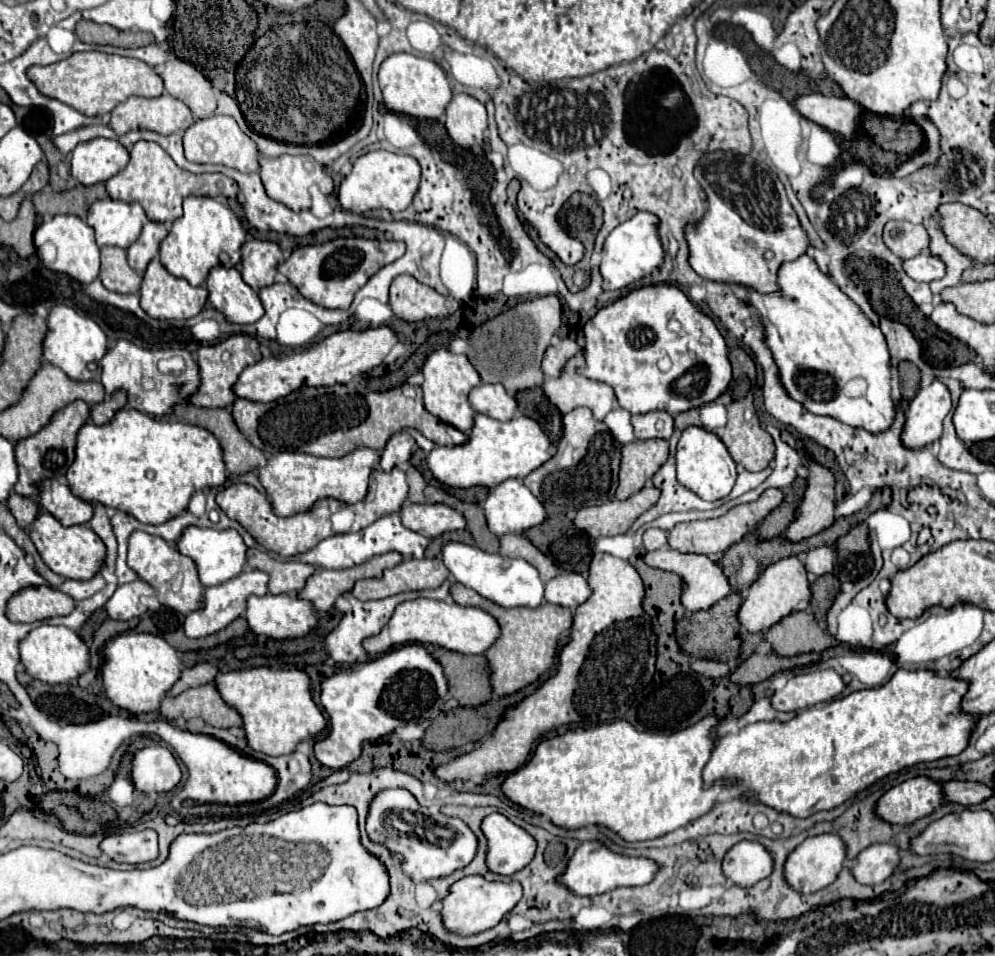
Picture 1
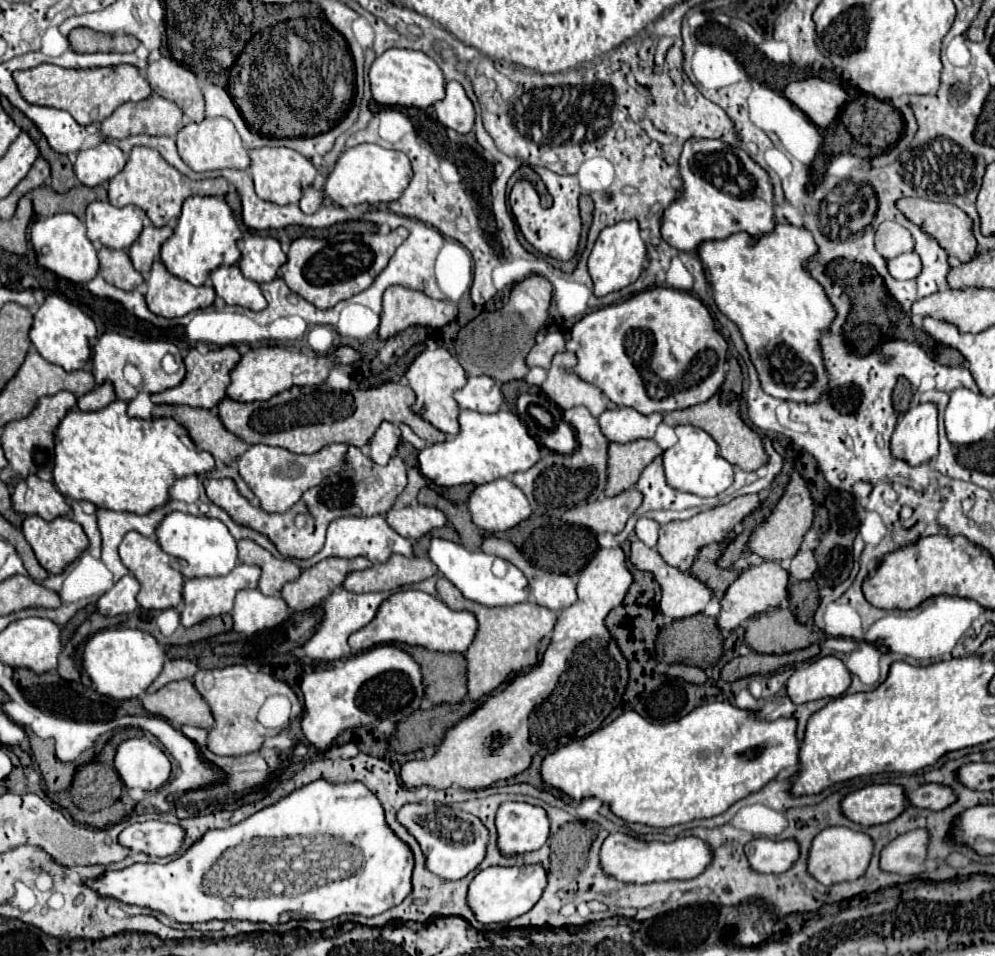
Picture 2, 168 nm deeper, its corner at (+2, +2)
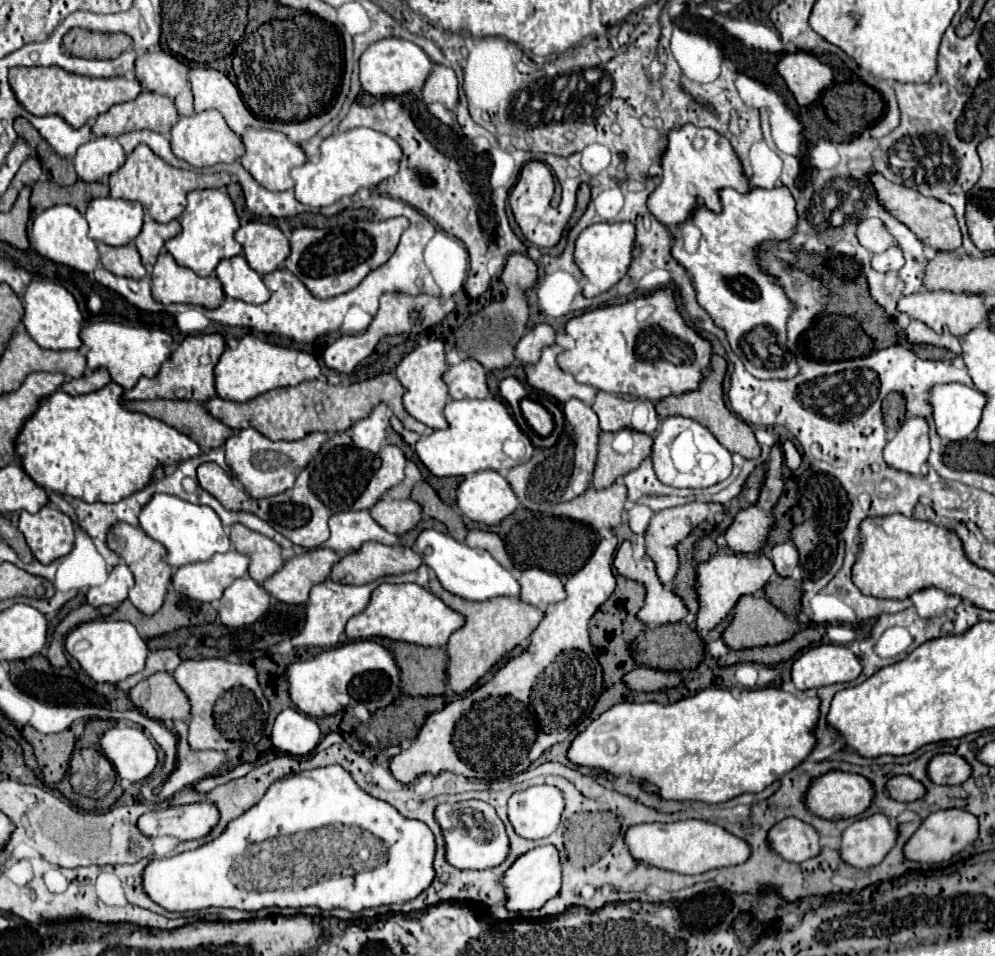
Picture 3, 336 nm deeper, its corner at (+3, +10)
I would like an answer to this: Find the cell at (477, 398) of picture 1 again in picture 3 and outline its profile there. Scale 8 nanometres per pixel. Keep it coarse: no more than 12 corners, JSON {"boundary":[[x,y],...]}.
{"boundary":[[464,359],[444,373],[452,399],[490,397],[488,371]]}

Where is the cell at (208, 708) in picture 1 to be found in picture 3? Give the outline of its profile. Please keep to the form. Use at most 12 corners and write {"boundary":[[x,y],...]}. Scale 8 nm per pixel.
{"boundary":[[156,673],[130,689],[148,717],[190,721],[190,699],[172,673]]}

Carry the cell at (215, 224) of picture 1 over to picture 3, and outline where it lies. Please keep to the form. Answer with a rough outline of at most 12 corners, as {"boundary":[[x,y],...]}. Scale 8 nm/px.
{"boundary":[[188,193],[166,251],[200,277],[242,253],[228,193]]}

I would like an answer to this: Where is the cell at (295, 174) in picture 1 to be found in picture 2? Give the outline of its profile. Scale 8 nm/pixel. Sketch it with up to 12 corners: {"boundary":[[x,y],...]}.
{"boundary":[[287,147],[251,149],[255,193],[297,203],[317,177],[313,163]]}

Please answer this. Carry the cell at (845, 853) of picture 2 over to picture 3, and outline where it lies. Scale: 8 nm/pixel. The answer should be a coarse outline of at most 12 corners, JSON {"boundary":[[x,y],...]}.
{"boundary":[[884,815],[844,829],[838,851],[856,869],[878,865],[896,829]]}

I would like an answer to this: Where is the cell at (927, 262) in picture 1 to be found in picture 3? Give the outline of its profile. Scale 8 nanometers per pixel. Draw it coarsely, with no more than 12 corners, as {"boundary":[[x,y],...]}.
{"boundary":[[890,247],[872,257],[876,271],[900,271],[904,255],[900,247]]}

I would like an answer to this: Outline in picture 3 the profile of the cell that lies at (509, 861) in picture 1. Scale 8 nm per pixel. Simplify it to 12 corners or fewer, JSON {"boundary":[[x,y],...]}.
{"boundary":[[528,787],[508,799],[508,819],[524,839],[554,833],[562,793]]}

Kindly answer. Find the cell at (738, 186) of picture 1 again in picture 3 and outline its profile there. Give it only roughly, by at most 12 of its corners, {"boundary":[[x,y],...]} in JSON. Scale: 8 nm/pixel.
{"boundary":[[714,129],[668,133],[662,183],[648,209],[678,227],[700,199],[752,189],[734,147]]}

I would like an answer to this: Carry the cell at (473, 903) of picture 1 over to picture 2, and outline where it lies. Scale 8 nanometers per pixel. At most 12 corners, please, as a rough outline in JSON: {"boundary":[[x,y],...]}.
{"boundary":[[539,863],[489,867],[469,885],[483,925],[525,915],[547,887]]}

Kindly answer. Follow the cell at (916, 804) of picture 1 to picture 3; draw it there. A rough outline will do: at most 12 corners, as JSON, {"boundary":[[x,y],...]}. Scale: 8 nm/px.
{"boundary":[[832,771],[806,803],[824,819],[848,819],[874,801],[870,779]]}

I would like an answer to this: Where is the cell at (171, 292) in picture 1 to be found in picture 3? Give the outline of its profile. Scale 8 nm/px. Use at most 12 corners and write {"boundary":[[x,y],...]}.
{"boundary":[[160,251],[152,297],[164,305],[214,309],[224,291],[214,275],[198,277]]}

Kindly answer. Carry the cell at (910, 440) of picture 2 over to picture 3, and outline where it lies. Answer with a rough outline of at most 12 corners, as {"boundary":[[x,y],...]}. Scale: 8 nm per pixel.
{"boundary":[[908,415],[884,459],[920,475],[930,453],[928,421]]}

